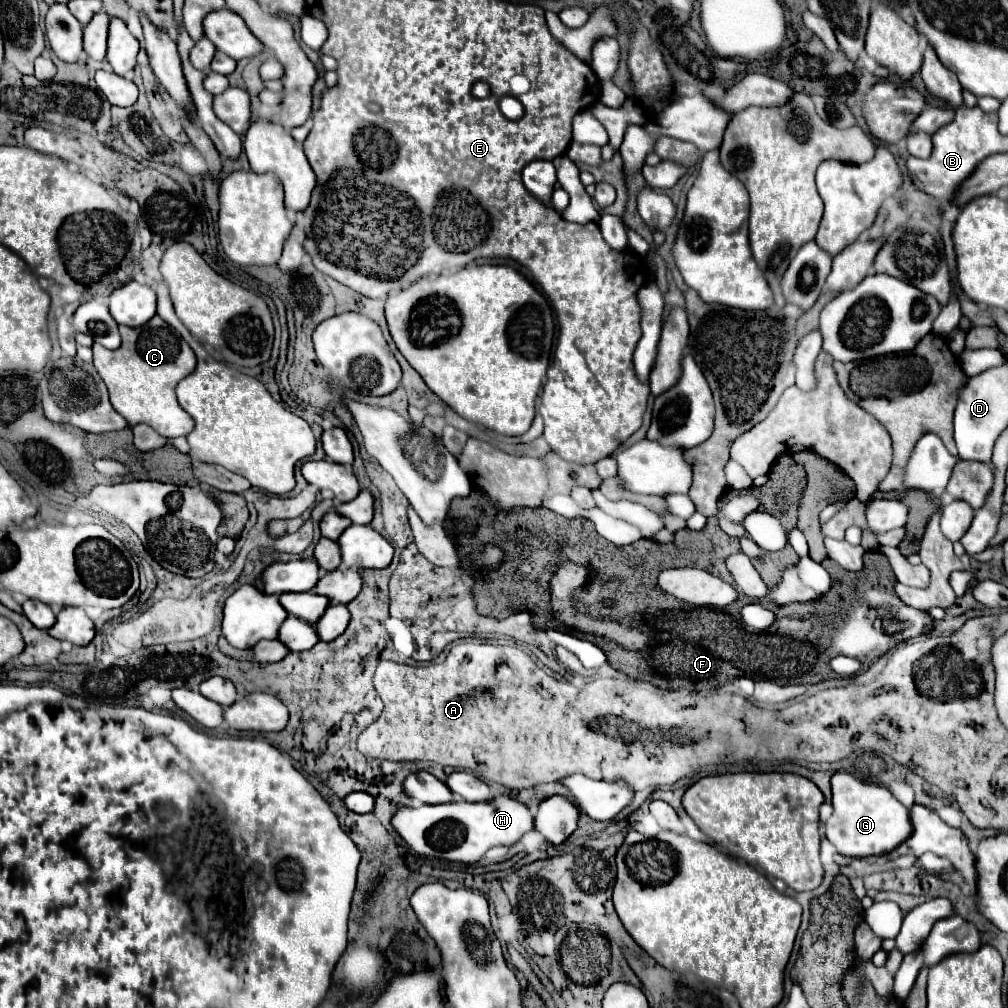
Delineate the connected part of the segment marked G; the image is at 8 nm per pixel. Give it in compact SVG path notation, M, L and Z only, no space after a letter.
M836 772L832 776L832 804L834 812L824 824L824 834L842 856L864 858L888 854L912 834L908 808L904 808L888 788L862 782L848 772Z

